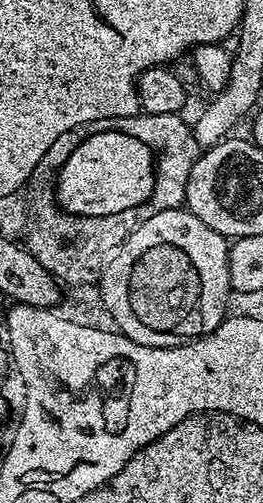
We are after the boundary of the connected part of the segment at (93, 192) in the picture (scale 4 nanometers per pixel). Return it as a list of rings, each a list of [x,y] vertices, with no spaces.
[[[104,131],[99,134],[88,135],[56,171],[56,201],[58,206],[70,214],[79,214],[80,217],[102,217],[111,216],[113,213],[124,213],[128,208],[138,206],[141,202],[146,202],[150,199],[152,191],[154,191],[154,156],[144,144],[140,144],[140,140],[136,140],[133,136],[125,135],[122,131]]]

